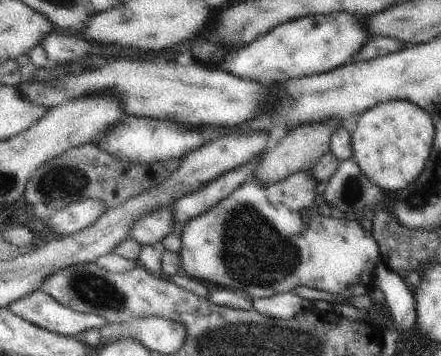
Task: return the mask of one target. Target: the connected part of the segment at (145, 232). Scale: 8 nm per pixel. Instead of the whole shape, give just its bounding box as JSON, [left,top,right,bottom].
[129,208,175,245]

